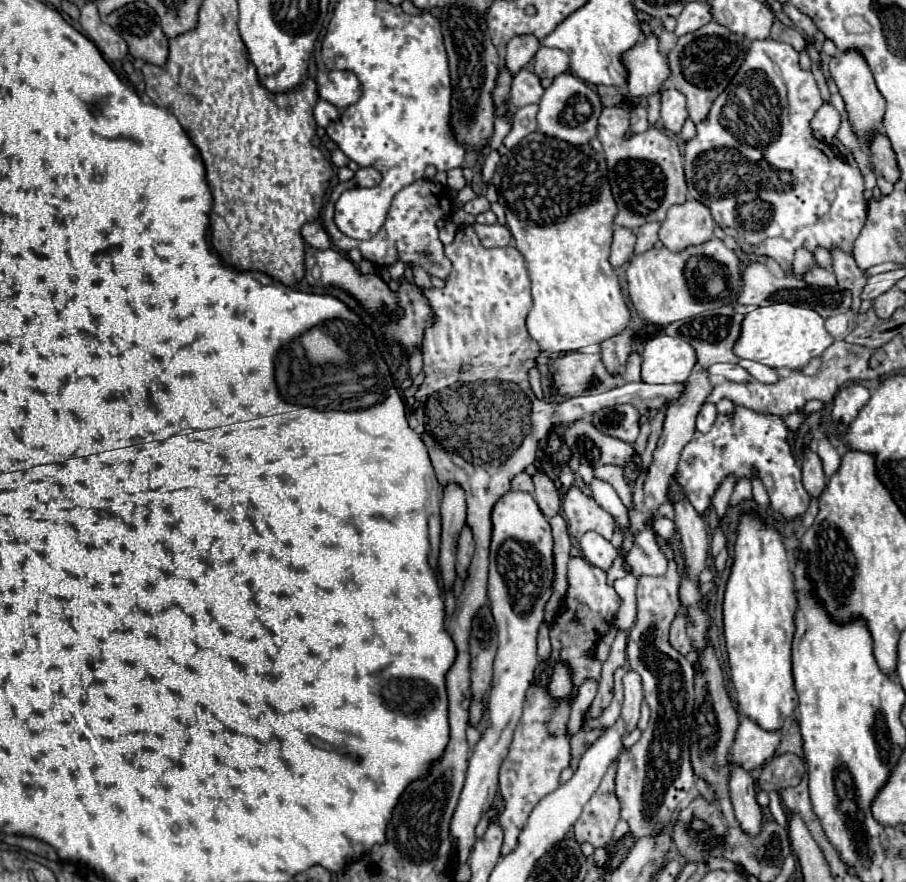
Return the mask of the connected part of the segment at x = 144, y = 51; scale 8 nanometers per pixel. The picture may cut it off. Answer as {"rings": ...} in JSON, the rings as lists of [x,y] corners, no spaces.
{"rings":[[[144,1],[130,3],[110,13],[106,23],[128,43],[128,51],[136,59],[164,65],[168,57],[168,37],[162,33],[158,15]]]}

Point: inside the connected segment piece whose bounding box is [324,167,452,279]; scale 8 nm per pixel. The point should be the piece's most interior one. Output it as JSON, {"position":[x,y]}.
{"position":[409,234]}

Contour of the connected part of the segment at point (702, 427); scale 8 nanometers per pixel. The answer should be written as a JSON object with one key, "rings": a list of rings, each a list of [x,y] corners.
{"rings":[[[706,403],[704,407],[702,407],[702,411],[700,411],[700,415],[698,415],[698,421],[696,421],[696,429],[700,431],[700,433],[708,433],[710,431],[710,427],[714,425],[714,419],[716,419],[716,405],[712,405],[712,403]]]}

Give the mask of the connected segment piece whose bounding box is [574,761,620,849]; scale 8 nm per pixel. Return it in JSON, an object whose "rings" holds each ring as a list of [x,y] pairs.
{"rings":[[[618,761],[606,771],[598,791],[584,805],[580,819],[574,823],[574,837],[578,843],[590,843],[594,849],[606,847],[612,839],[614,827],[620,819],[620,801],[614,793]]]}

